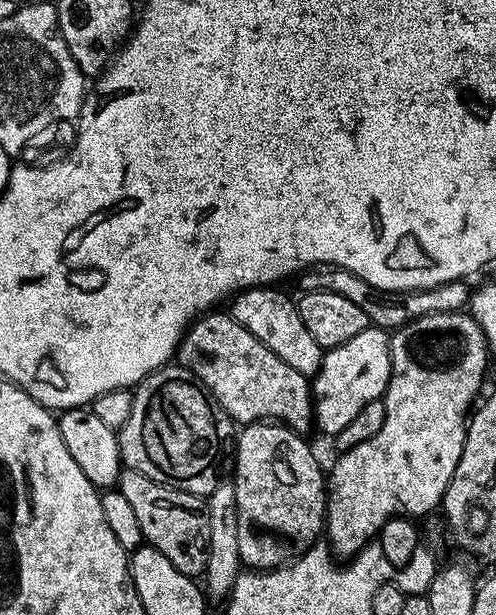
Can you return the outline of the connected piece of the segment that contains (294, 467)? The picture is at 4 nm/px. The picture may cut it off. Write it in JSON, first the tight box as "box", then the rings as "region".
{"box":[232,422,328,569],"region":[[[277,422],[248,424],[237,433],[236,447],[232,452],[232,483],[236,490],[240,558],[247,569],[280,568],[313,548],[323,535],[328,480],[324,472],[318,469],[318,460],[314,457],[313,450],[306,445],[306,439],[305,435],[293,432],[285,424]]]}

